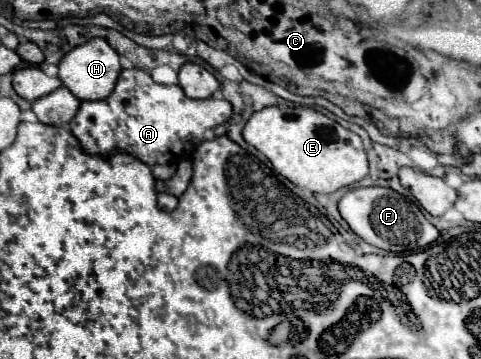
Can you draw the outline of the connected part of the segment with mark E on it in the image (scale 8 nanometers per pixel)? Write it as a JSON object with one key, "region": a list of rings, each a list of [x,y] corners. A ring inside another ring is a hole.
{"region":[[[307,106],[265,107],[249,118],[243,128],[243,138],[247,144],[263,152],[281,176],[313,194],[333,194],[335,190],[351,186],[369,174],[361,138]]]}

